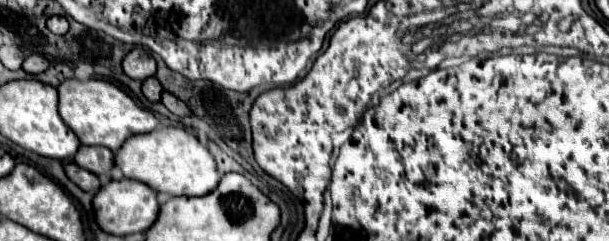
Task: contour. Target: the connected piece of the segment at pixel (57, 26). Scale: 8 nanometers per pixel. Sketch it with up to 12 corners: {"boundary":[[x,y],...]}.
{"boundary":[[64,16],[48,18],[48,28],[54,34],[68,32]]}

